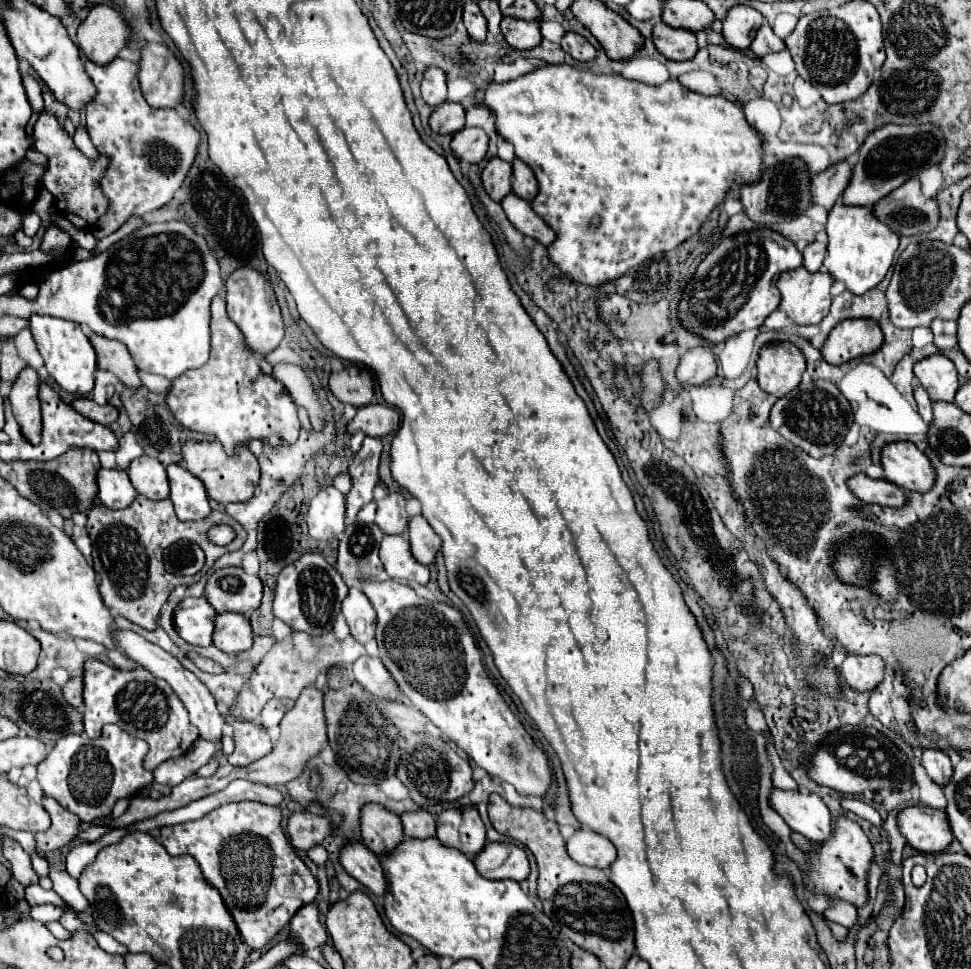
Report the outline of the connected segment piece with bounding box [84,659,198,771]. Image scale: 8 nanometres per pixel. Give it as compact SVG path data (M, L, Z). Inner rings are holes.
M88 659L84 663L84 729L86 735L96 739L104 725L114 723L138 739L146 739L150 745L144 757L144 769L154 771L160 763L186 755L192 743L198 739L198 729L190 723L188 711L164 681L138 667L134 671L118 671L102 661Z

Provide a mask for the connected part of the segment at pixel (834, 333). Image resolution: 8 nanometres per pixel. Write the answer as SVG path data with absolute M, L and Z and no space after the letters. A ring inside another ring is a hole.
M850 319L838 323L826 337L820 353L826 363L842 365L860 355L874 353L884 341L880 327L872 319Z

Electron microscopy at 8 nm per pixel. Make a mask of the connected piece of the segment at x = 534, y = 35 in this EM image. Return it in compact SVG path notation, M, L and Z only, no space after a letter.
M514 17L502 19L502 35L514 49L532 49L542 41L538 21L522 21Z

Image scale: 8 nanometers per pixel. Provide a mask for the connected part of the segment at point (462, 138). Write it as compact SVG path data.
M464 127L452 137L452 153L464 163L480 163L488 149L488 135L478 127Z

